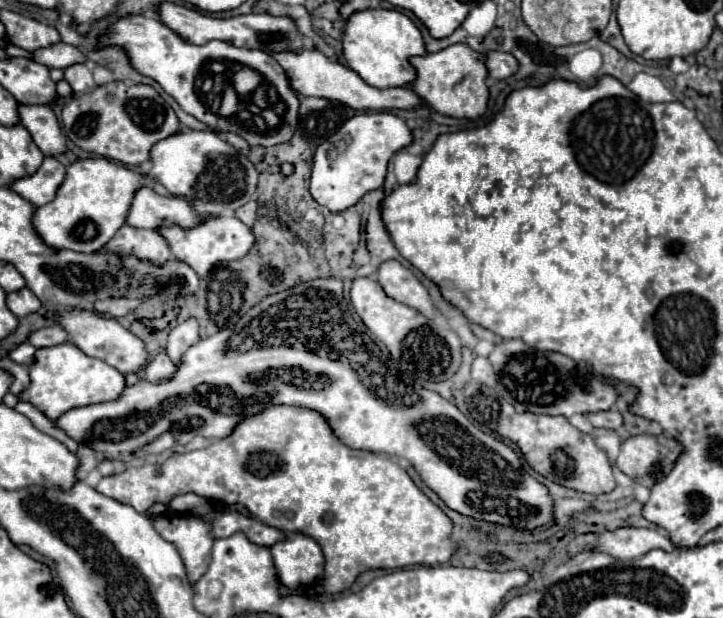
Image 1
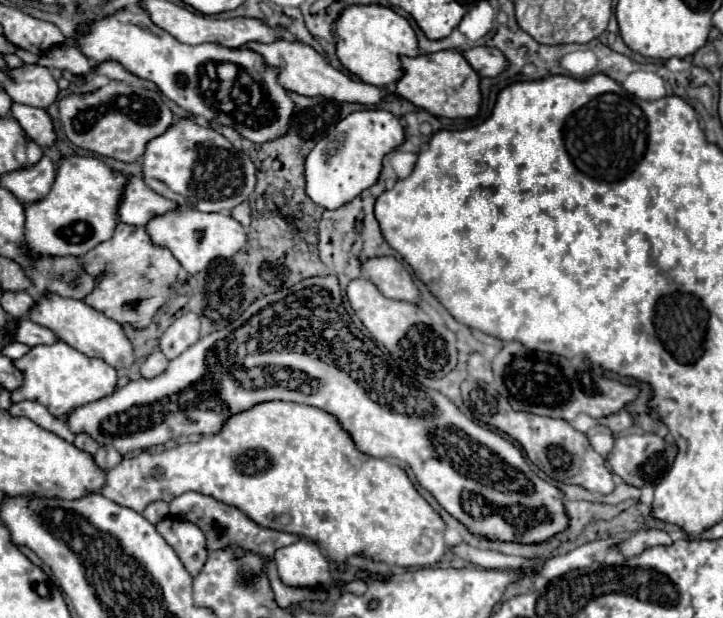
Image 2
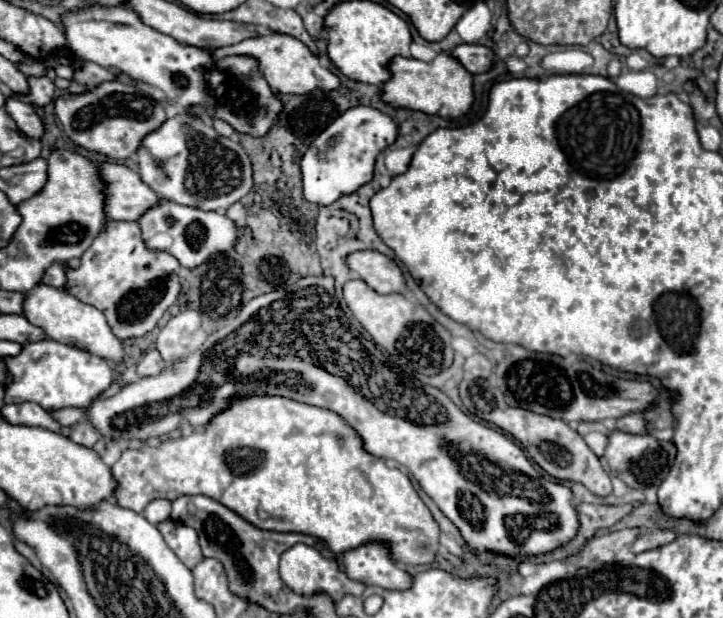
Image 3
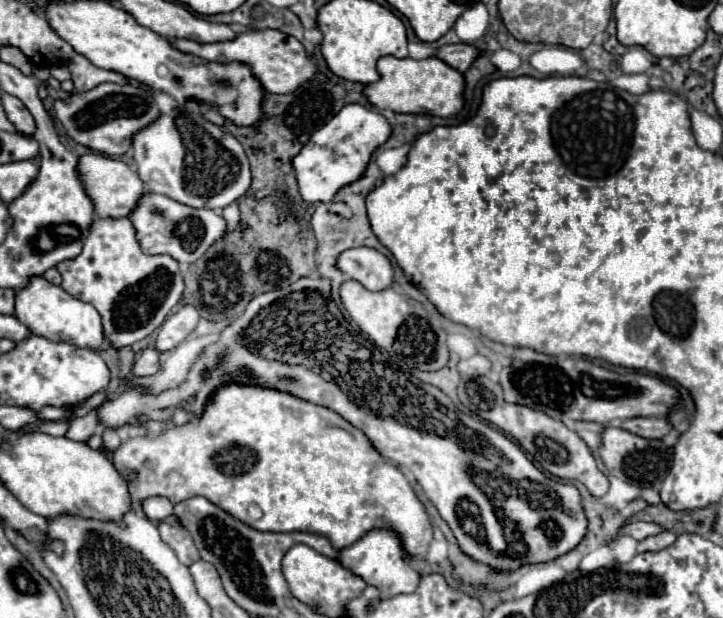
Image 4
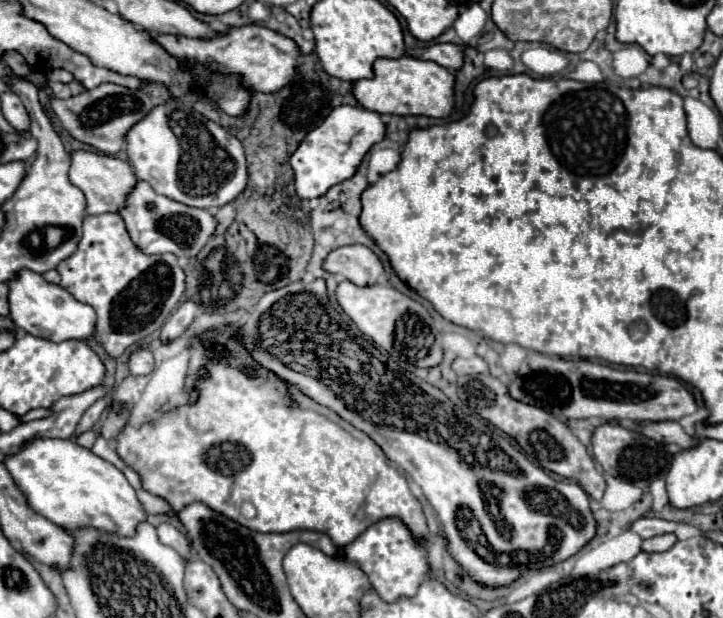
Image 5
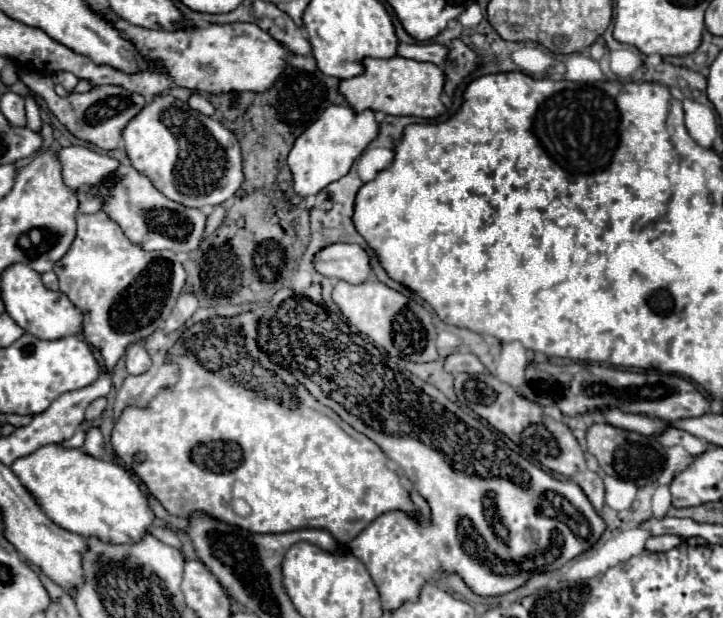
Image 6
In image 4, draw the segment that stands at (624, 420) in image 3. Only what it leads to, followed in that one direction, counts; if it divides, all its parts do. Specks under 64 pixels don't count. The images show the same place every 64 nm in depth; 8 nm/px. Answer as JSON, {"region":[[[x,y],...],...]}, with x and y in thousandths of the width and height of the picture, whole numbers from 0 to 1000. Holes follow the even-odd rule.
{"region":[[[874,676],[866,680],[860,693],[888,709],[907,709],[907,712],[916,712],[932,696],[932,689],[921,676]]]}

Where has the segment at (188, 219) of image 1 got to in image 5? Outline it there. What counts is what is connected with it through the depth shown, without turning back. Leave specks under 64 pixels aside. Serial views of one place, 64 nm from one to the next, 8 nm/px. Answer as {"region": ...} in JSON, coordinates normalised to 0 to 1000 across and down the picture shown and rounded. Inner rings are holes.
{"region":[[[102,243],[98,248],[94,286],[97,294],[102,301],[108,301],[119,317],[119,346],[160,343],[172,330],[177,311],[188,298],[185,275],[180,272],[177,262],[172,262],[160,252],[149,252],[149,249],[138,249],[138,246],[122,246],[122,243]]]}

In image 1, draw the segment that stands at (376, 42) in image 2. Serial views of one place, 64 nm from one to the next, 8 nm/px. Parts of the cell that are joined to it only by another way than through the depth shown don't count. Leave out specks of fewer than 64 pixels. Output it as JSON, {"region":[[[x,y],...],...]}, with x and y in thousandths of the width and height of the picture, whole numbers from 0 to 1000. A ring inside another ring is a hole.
{"region":[[[495,16],[495,23],[484,26],[479,36],[476,61],[473,61],[473,91],[503,133],[520,142],[542,142],[559,139],[573,129],[573,110],[567,107],[567,91],[589,87],[586,65],[575,39],[550,16]]]}

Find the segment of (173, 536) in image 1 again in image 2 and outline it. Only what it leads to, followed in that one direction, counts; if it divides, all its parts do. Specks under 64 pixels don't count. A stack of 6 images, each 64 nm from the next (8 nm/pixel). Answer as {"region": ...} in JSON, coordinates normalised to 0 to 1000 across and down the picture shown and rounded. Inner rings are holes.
{"region":[[[232,835],[216,848],[216,858],[241,887],[257,922],[266,932],[271,932],[288,903],[288,890],[282,883],[282,864],[277,861],[277,854],[249,838]]]}

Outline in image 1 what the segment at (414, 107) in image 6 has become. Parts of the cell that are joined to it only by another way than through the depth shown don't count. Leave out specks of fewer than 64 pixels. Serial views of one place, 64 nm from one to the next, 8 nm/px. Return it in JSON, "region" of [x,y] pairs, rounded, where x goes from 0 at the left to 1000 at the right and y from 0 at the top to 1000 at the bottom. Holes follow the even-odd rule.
{"region":[[[645,71],[620,74],[603,87],[567,94],[567,104],[575,113],[575,126],[562,136],[570,149],[584,159],[584,165],[611,188],[625,191],[661,191],[672,181],[675,172],[675,142],[672,142],[672,107],[669,91],[653,84]]]}

